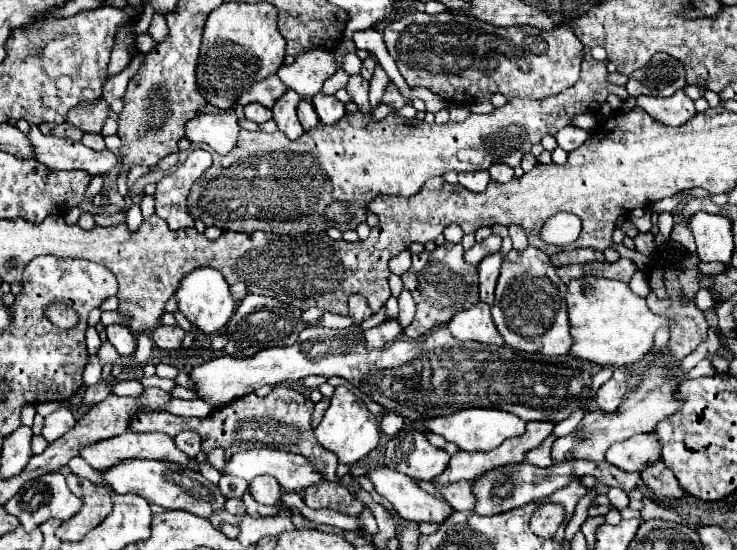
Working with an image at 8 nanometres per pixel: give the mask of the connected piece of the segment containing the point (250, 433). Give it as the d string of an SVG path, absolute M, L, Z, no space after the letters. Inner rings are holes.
M276 385L270 395L258 397L254 393L240 397L228 405L222 405L214 409L208 417L198 419L198 417L176 417L172 413L142 413L136 417L136 423L132 423L132 431L136 433L146 433L146 431L164 431L170 437L176 437L184 429L192 429L202 435L202 451L208 453L212 447L224 447L226 457L232 455L232 451L242 451L248 447L280 447L282 451L288 453L298 453L304 455L312 467L326 479L326 481L337 482L336 467L338 467L338 457L324 449L312 429L312 411L314 403L306 399L302 393L296 389L290 389L286 385ZM286 425L296 429L298 433L286 433Z

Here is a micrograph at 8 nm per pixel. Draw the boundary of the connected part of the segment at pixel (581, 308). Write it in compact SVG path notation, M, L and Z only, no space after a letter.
M594 275L568 283L568 313L570 333L574 337L570 353L610 367L624 367L640 361L654 347L654 333L660 327L672 327L672 319L652 313L646 299L632 293L626 283Z

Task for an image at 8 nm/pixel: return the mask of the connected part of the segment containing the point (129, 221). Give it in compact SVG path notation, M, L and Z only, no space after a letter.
M132 205L128 211L126 211L126 225L130 231L136 231L142 223L142 213L140 213L140 205Z

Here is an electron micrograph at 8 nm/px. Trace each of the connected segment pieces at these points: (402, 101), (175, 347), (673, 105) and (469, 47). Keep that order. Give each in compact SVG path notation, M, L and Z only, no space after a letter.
M390 81L388 85L386 85L386 89L384 89L384 95L382 95L382 101L380 103L384 103L384 105L388 105L388 107L392 107L392 109L400 109L400 107L404 107L406 103L408 103L408 99L400 93L400 89Z
M158 325L152 329L152 339L154 345L162 353L178 353L182 349L182 339L184 339L184 329L180 325L170 327L170 325Z
M684 89L676 91L670 97L642 95L636 99L636 103L646 109L656 121L673 127L683 125L696 114L694 101L686 97Z
M418 11L408 13L392 21L384 29L384 43L410 87L428 87L432 93L440 95L442 99L458 101L458 103L470 103L476 97L490 97L494 93L502 93L508 99L512 97L542 99L546 95L560 93L572 87L580 79L580 61L584 57L582 43L574 35L574 29L568 25L560 25L550 31L540 31L530 25L500 29L472 15L462 15L462 13L458 15L454 11L444 11L434 17Z

